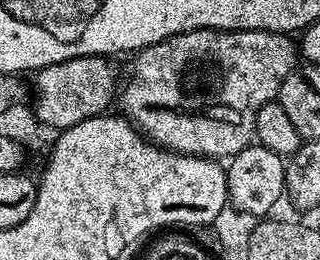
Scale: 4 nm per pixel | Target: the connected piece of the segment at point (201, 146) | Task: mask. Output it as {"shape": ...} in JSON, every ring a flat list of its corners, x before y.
{"shape":[[213,28,203,30,191,30,183,34,175,34,163,42,155,42,151,46,142,48,140,52,132,57,133,65,129,68,129,77,124,77,119,88,119,112,134,128,140,130,145,139,152,140,154,144,169,149,170,152,182,152,184,156,206,156,209,160,218,162,226,158,232,158,239,154,255,140,255,118,259,114,262,104,274,103,277,99,277,91,281,88,283,78,291,74,299,64,299,48,293,44,288,35,283,32,260,32,259,30,239,30,238,32,216,32]]}

